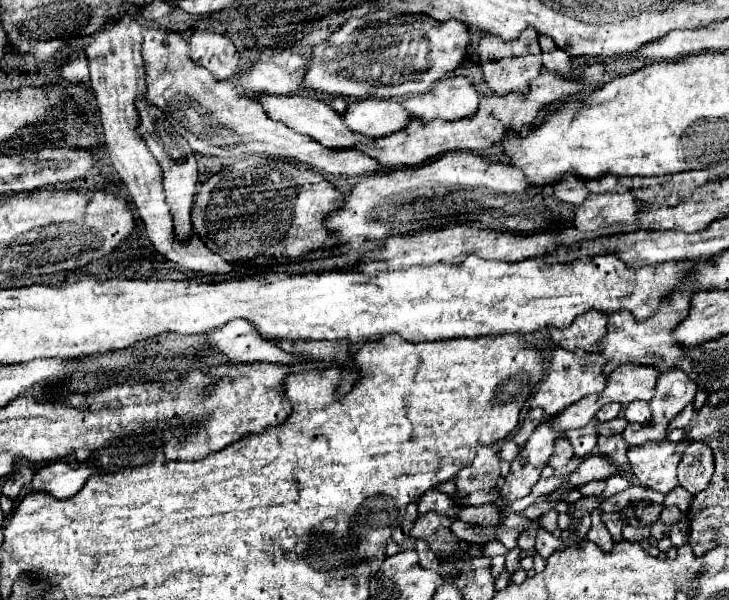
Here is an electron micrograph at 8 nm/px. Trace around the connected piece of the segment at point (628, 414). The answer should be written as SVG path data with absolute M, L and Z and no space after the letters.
M631 401L627 405L623 405L623 417L629 421L629 423L649 423L651 421L651 409L647 405L647 401Z

